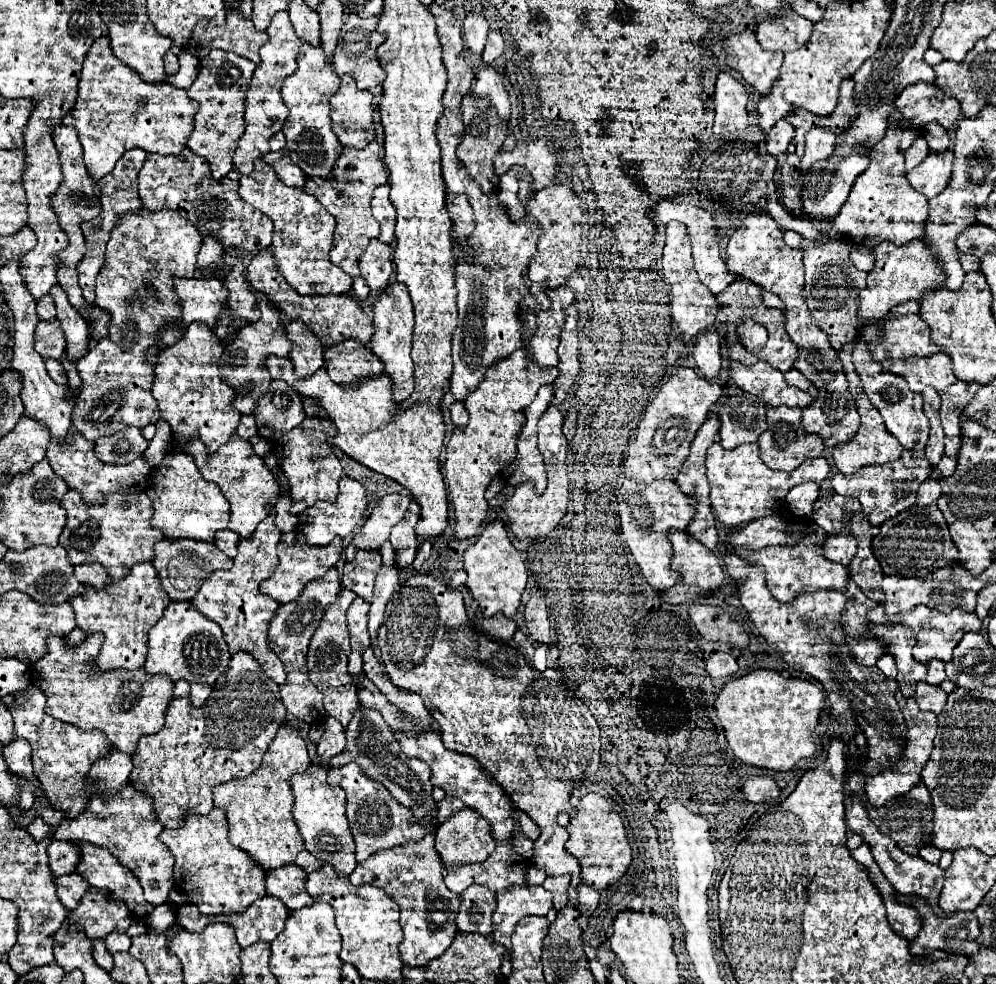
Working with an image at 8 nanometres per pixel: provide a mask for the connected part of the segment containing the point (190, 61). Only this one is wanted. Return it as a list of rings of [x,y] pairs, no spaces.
[[[181,52],[179,54],[179,64],[181,64],[179,72],[175,76],[169,76],[167,82],[175,88],[185,88],[187,90],[193,84],[197,72],[199,72],[199,60],[195,56],[187,54],[187,52]]]

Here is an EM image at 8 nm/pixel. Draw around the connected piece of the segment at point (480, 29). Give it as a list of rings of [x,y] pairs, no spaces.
[[[467,14],[465,24],[463,24],[463,38],[465,38],[465,42],[467,42],[469,52],[471,52],[475,58],[479,58],[481,52],[483,52],[487,32],[489,32],[487,20],[485,20],[481,14]]]

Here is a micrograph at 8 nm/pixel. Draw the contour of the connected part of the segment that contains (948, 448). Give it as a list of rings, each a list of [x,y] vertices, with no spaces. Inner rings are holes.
[[[955,382],[951,388],[941,390],[941,424],[945,430],[945,454],[955,458],[959,448],[961,448],[961,438],[959,438],[959,416],[965,408],[965,404],[971,402],[975,392],[979,390],[979,384],[967,384],[967,382]]]

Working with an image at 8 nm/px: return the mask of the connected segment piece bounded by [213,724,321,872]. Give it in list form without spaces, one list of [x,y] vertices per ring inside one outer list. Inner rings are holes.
[[[283,724],[275,740],[269,744],[263,756],[263,764],[251,776],[245,776],[241,780],[229,780],[213,788],[215,806],[225,810],[227,814],[229,842],[247,852],[249,858],[263,870],[281,868],[287,864],[297,864],[305,872],[315,872],[321,868],[321,862],[311,852],[307,852],[291,816],[293,792],[289,786],[289,778],[293,774],[305,772],[309,764],[311,760],[307,754],[305,738],[297,728]]]

